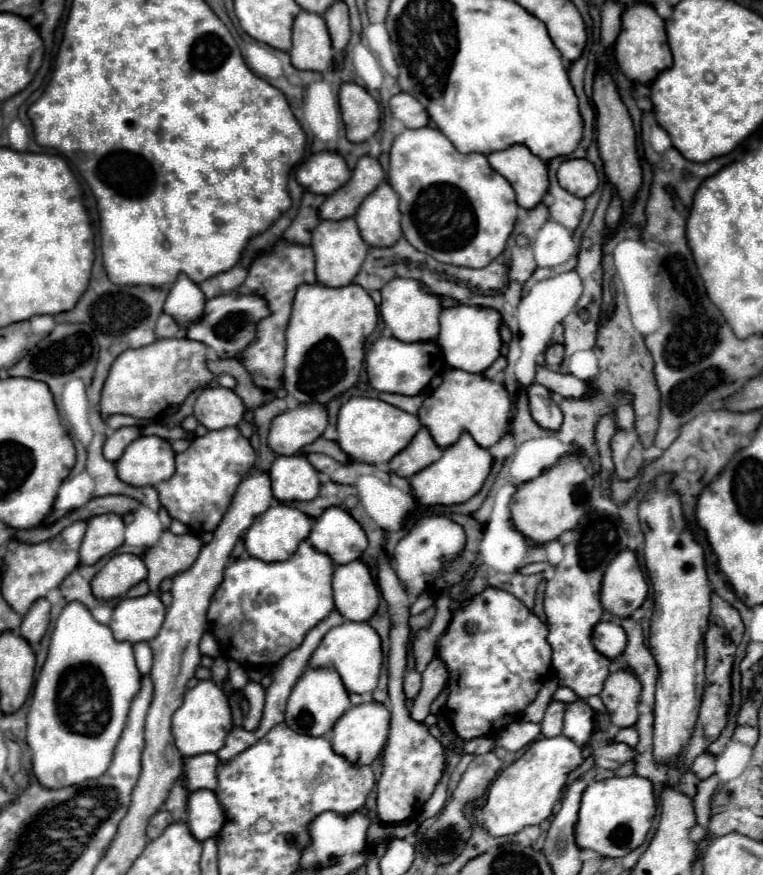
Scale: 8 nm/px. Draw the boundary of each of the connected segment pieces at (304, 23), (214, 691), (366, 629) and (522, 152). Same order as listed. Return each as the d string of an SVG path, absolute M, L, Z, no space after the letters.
M300 11L292 31L292 65L298 69L326 71L334 61L334 47L322 15Z
M198 681L198 685L184 695L184 703L174 713L172 719L172 731L176 739L176 747L184 757L194 757L200 753L216 753L232 729L232 711L228 705L228 697L224 691L212 681Z
M344 621L342 625L338 625L338 627L334 627L332 631L328 631L326 635L324 635L324 639L322 639L322 643L318 645L318 649L314 651L314 655L312 655L312 659L310 659L310 663L308 663L308 667L328 667L328 665L332 665L338 673L340 673L340 677L342 677L342 681L344 681L344 685L346 685L346 689L348 689L348 693L372 693L374 689L376 689L376 685L378 685L378 677L380 677L380 667L382 667L382 641L380 641L380 635L376 633L376 629L372 629L366 621L364 623L352 623L352 621Z
M512 145L504 151L488 153L494 171L506 177L516 191L516 203L524 209L536 207L548 189L546 163L532 155L524 145Z

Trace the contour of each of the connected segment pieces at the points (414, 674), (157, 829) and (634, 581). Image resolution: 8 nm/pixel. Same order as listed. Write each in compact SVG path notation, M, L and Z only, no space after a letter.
M408 671L404 679L404 691L408 699L414 699L420 691L420 673L418 671Z
M158 811L156 815L152 815L148 821L148 829L146 829L148 839L156 839L170 823L172 823L172 815L168 811Z
M624 549L604 569L600 603L606 613L620 619L630 617L648 597L648 583L634 551Z

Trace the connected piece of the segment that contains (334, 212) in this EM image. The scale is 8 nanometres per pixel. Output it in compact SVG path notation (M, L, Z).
M364 155L358 159L350 181L334 191L320 207L320 217L340 221L356 213L358 205L384 181L384 169L376 157Z

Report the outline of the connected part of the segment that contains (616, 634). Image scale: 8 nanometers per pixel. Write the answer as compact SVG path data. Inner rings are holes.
M598 623L592 631L592 645L600 655L612 661L620 657L626 647L626 633L616 623Z

